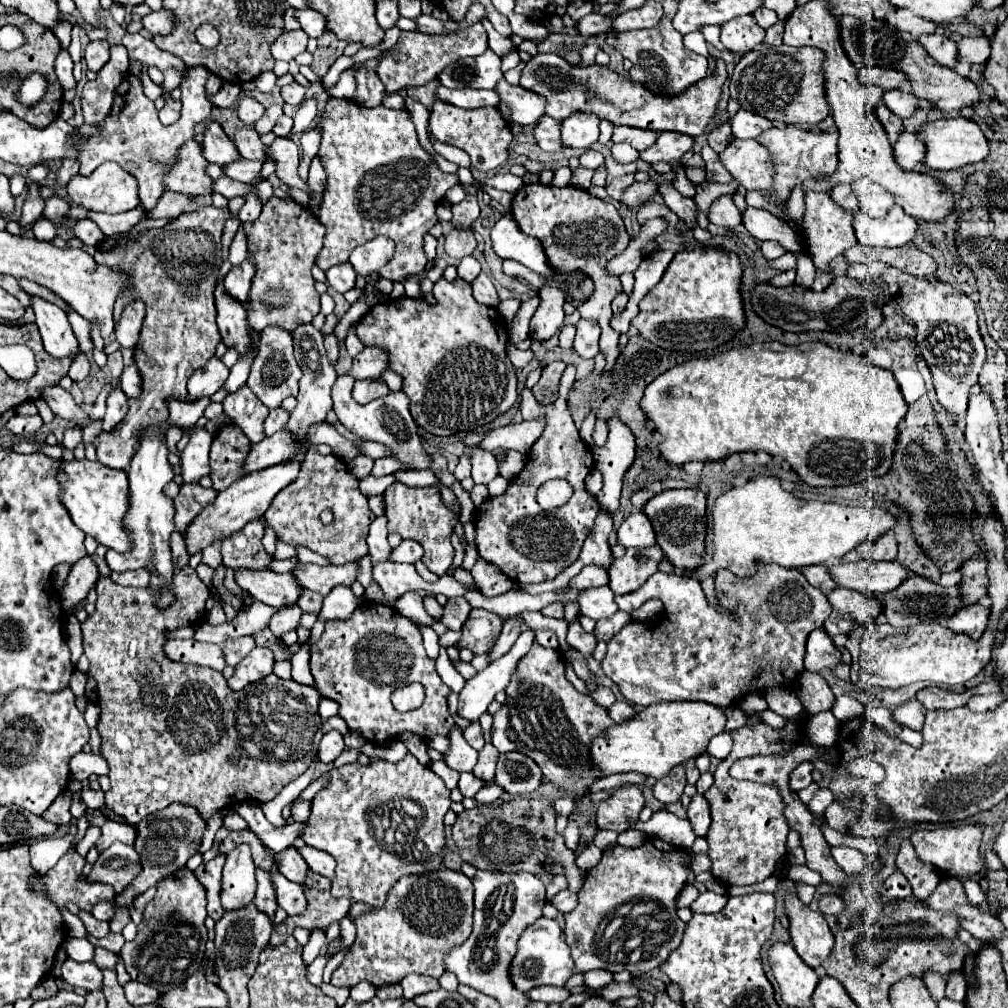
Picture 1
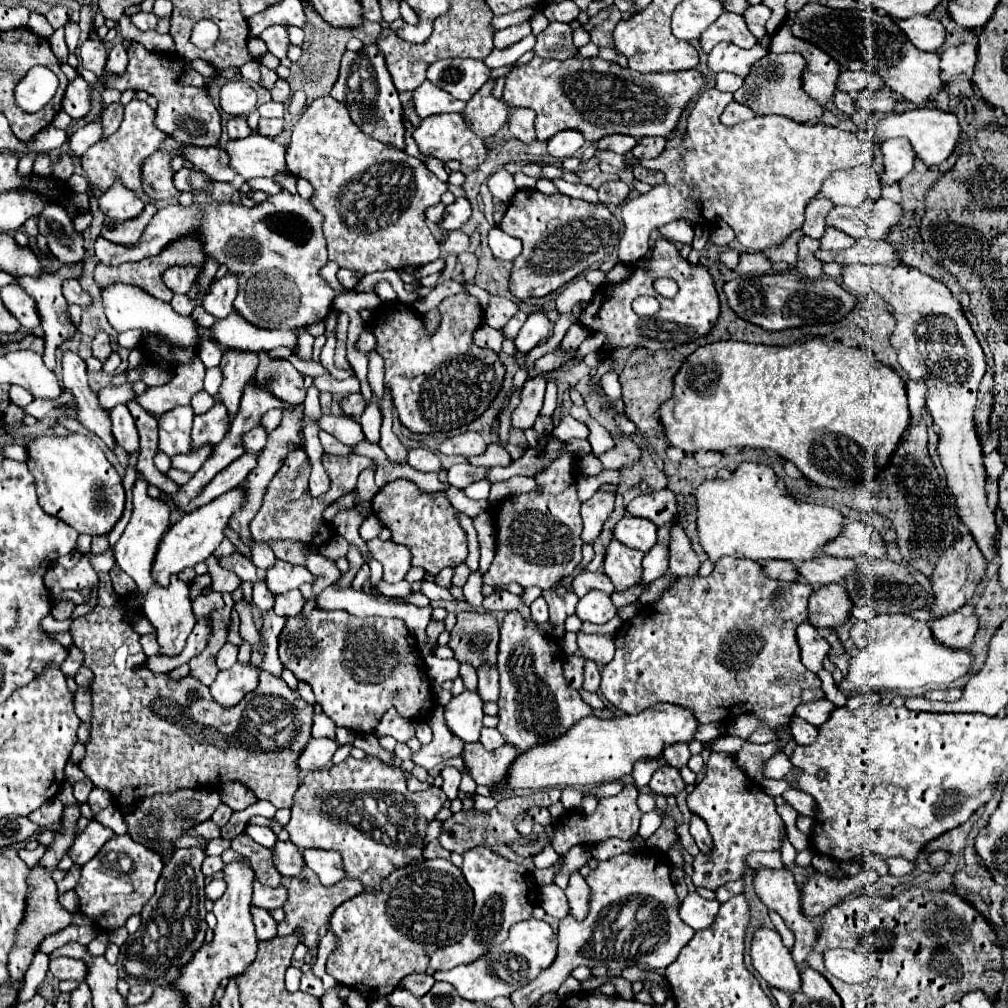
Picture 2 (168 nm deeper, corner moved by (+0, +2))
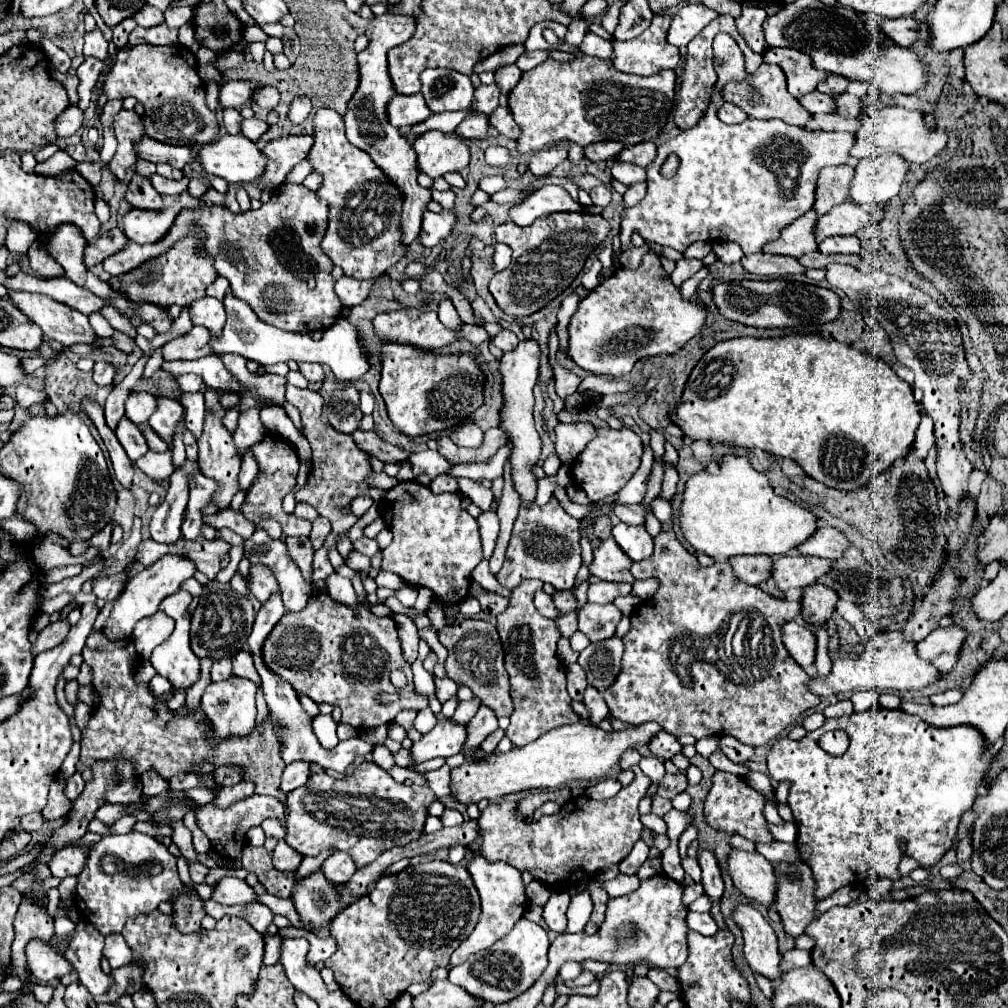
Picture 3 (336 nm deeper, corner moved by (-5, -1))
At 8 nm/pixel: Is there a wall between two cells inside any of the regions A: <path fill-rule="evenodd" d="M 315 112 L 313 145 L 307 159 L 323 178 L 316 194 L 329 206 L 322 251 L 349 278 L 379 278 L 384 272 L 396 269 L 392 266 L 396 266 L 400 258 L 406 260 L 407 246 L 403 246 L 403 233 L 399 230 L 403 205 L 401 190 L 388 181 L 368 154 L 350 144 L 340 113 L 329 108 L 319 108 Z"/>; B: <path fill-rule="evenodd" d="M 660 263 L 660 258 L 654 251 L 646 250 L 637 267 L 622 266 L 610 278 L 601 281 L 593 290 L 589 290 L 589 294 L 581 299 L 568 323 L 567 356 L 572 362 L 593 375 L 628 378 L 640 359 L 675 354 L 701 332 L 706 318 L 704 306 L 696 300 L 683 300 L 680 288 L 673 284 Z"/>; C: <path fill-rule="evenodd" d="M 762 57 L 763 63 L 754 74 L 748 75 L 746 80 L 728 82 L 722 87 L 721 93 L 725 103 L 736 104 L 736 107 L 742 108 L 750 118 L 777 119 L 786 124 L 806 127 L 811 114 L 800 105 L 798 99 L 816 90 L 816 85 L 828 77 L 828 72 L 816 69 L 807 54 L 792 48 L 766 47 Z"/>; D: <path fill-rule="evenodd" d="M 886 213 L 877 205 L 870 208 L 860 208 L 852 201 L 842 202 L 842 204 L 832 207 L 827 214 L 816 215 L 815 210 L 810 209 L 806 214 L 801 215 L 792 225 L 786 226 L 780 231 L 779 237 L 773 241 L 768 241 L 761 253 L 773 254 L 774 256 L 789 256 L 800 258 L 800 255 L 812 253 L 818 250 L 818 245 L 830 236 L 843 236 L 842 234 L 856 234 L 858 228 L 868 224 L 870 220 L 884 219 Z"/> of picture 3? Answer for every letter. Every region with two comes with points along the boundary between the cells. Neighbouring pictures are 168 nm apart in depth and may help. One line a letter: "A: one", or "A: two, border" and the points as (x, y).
A: one
B: one
C: two, border (763, 63), (774, 63), (783, 72), (787, 90), (797, 99)
D: two, border (819, 215), (814, 227), (814, 238), (817, 245)

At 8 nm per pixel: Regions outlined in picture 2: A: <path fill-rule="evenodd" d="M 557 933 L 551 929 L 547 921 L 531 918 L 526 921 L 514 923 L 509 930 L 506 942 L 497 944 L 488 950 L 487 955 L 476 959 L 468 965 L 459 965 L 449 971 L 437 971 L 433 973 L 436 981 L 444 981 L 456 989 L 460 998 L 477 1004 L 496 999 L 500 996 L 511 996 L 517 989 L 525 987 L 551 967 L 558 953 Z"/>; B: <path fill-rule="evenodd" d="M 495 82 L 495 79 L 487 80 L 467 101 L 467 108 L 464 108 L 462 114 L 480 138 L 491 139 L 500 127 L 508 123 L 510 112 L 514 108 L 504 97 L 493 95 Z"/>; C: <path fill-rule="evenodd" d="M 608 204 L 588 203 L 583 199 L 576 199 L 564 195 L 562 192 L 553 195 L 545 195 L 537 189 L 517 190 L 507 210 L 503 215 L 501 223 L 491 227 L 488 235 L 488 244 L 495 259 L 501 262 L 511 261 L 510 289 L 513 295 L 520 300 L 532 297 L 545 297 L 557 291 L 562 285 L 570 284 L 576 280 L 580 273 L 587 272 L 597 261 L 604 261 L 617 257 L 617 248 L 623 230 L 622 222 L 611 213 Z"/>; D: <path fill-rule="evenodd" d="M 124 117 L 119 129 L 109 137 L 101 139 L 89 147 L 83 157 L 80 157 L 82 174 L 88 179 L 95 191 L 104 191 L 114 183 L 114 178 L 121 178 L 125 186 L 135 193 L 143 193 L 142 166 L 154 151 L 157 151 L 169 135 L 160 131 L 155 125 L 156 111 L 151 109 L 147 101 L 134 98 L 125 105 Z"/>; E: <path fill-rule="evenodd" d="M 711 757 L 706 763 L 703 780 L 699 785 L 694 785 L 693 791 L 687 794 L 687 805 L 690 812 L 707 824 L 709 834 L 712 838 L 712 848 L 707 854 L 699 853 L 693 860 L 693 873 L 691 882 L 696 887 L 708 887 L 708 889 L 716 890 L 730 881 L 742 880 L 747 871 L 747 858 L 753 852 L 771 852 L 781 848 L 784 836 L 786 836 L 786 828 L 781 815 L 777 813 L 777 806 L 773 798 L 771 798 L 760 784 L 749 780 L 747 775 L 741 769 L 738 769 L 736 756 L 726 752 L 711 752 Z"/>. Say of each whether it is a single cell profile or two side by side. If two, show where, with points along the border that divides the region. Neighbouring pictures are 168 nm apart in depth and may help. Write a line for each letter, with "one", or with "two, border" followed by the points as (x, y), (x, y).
A: one
B: one
C: two, border (498, 224), (501, 229), (509, 235), (515, 236), (521, 243), (518, 255), (511, 261)
D: one
E: one

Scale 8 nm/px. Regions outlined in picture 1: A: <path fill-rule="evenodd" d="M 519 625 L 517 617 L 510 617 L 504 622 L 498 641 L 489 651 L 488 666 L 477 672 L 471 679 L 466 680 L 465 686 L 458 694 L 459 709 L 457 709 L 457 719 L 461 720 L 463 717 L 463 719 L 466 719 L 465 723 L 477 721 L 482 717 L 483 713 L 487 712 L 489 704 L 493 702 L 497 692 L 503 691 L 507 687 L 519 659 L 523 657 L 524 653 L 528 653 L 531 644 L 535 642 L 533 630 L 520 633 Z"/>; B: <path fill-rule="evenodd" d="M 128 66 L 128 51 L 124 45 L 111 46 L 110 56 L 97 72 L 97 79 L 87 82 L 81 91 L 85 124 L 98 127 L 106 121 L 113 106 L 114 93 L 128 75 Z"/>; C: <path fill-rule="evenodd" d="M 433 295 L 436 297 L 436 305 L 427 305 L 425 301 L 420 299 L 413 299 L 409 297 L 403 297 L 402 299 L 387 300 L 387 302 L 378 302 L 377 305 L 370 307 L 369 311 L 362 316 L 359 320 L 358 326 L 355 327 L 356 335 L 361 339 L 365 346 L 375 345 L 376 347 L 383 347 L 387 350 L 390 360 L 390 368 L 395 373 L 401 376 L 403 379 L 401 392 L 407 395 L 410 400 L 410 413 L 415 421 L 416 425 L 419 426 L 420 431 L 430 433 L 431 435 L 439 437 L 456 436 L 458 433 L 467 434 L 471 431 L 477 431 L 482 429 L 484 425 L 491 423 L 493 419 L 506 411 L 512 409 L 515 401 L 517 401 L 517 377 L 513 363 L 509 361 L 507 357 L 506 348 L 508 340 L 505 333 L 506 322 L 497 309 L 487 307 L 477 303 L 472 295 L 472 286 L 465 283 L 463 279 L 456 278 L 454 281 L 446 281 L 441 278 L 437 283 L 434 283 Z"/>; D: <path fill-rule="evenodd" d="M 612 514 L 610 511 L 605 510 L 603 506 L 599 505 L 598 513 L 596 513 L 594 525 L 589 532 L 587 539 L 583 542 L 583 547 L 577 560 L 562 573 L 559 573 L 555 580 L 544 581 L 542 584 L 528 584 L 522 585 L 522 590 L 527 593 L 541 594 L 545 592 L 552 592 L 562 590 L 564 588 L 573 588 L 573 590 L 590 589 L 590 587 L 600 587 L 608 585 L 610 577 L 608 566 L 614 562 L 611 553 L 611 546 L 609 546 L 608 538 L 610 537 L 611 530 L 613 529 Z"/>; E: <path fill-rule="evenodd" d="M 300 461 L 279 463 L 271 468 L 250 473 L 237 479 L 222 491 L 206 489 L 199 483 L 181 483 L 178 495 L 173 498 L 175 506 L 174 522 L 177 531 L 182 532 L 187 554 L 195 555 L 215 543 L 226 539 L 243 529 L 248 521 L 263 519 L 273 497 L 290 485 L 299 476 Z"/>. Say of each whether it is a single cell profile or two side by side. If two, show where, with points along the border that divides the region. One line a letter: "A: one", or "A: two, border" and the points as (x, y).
A: two, border (520, 633), (502, 657), (488, 664)
B: one
C: one
D: two, border (607, 568), (598, 564), (587, 564), (569, 580), (567, 583), (568, 587)
E: two, border (218, 491), (216, 497), (186, 526), (183, 532)

